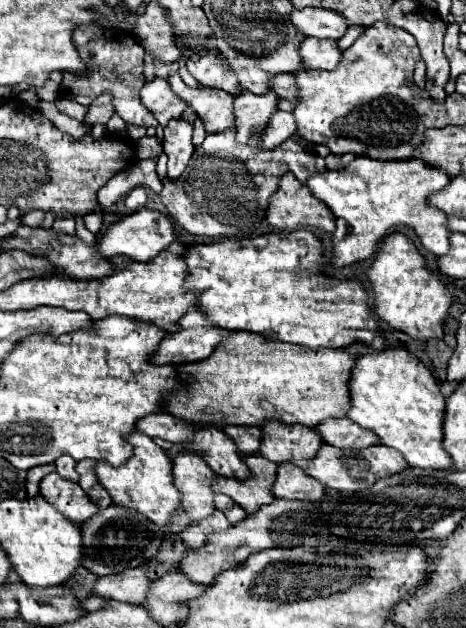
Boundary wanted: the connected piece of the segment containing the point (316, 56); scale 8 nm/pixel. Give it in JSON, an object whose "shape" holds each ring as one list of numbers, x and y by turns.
{"shape":[[305,37,299,45,299,57,301,57,301,65,305,69,331,71,331,69,335,69,335,65,339,65,341,55,343,53,337,49,337,41]]}

